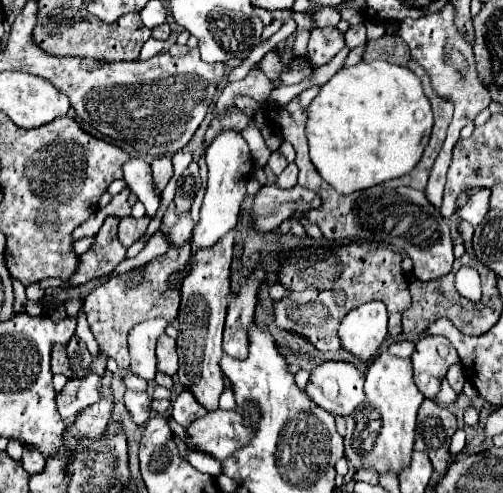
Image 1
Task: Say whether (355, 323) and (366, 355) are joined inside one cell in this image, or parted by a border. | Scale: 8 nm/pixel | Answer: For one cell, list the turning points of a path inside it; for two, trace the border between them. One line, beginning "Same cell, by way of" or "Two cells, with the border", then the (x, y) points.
Same cell, by way of (363, 339)

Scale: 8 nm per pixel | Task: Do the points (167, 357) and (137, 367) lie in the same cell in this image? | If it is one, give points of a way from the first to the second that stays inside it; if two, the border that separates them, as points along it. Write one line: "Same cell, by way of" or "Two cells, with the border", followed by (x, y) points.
Two cells, with the border (157, 371), (157, 359), (155, 356), (155, 348), (159, 337), (161, 337), (163, 334), (166, 334)

